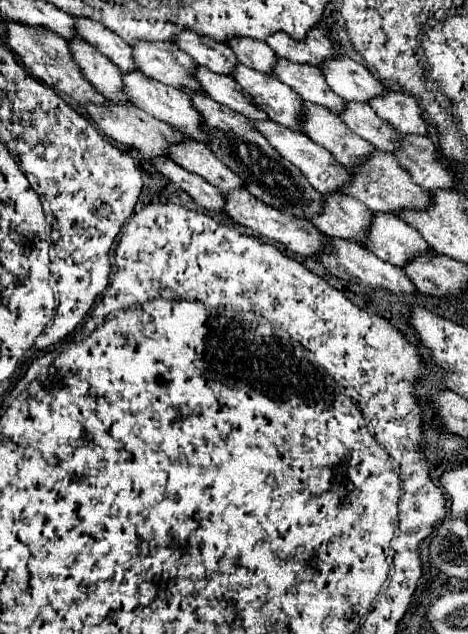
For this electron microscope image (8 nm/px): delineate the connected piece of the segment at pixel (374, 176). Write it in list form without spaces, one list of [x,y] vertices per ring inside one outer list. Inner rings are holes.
[[[375,150],[373,158],[369,158],[369,162],[359,168],[359,172],[351,174],[351,184],[347,184],[343,190],[373,212],[401,214],[409,210],[427,210],[431,206],[431,192],[415,184],[411,174],[407,170],[401,170],[401,164],[395,156],[389,156],[381,150]]]

